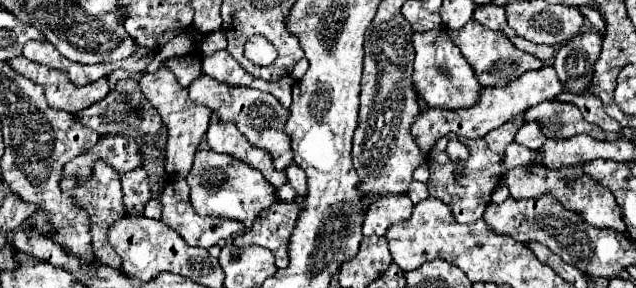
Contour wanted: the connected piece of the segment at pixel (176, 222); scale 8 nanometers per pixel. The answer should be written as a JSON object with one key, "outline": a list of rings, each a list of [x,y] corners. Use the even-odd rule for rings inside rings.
{"outline":[[[177,180],[177,182],[169,182],[161,194],[161,204],[163,204],[163,218],[161,222],[165,222],[167,226],[171,226],[173,230],[177,230],[183,240],[187,240],[187,244],[195,244],[201,248],[211,248],[215,246],[219,240],[227,240],[229,236],[237,234],[243,230],[243,224],[235,222],[235,220],[227,220],[227,218],[213,218],[213,216],[199,216],[193,206],[191,206],[191,198],[189,198],[189,184],[185,180]]]}

